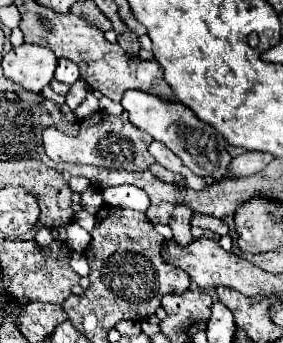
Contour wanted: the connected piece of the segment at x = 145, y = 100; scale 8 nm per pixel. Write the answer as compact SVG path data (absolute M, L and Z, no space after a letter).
M130 90L122 98L122 106L130 114L130 122L134 122L140 130L148 132L154 140L166 144L196 176L226 176L228 166L232 162L232 156L226 150L226 140L210 124L198 120L194 112L190 112L184 104L154 100L154 96L150 96L148 92Z

